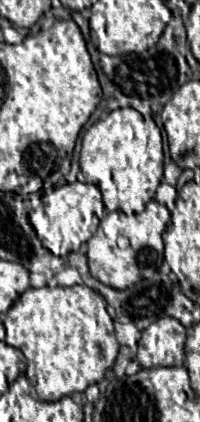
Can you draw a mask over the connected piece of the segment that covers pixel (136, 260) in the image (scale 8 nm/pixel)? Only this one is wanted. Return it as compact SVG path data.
M150 200L144 212L126 216L124 212L114 211L100 220L98 232L88 240L88 268L90 274L102 284L124 290L150 278L164 262L164 242L162 232L171 218L170 211L163 205Z

